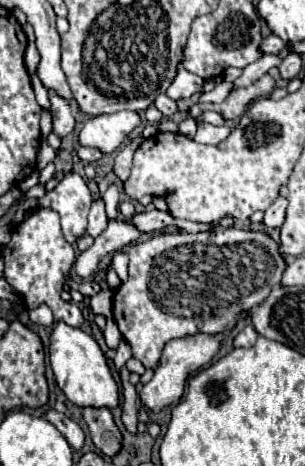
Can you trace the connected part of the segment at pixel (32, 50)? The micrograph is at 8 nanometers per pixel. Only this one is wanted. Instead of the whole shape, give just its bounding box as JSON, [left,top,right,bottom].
[25,42,39,74]

